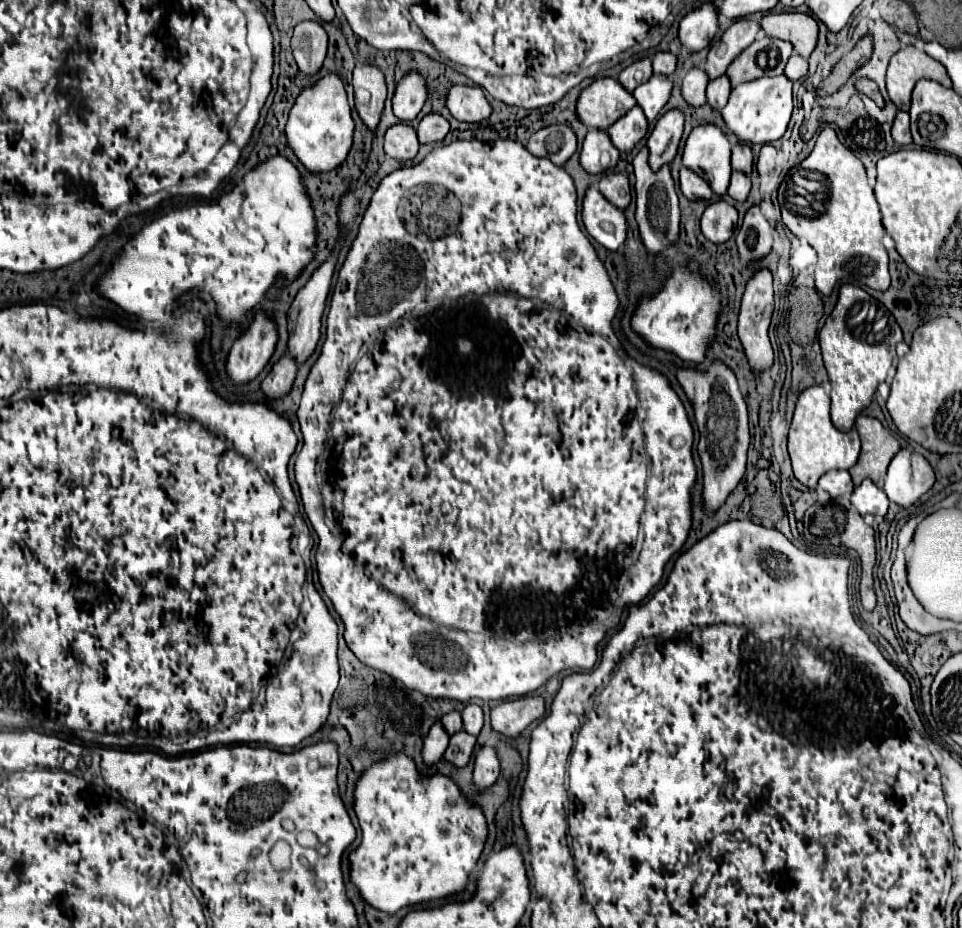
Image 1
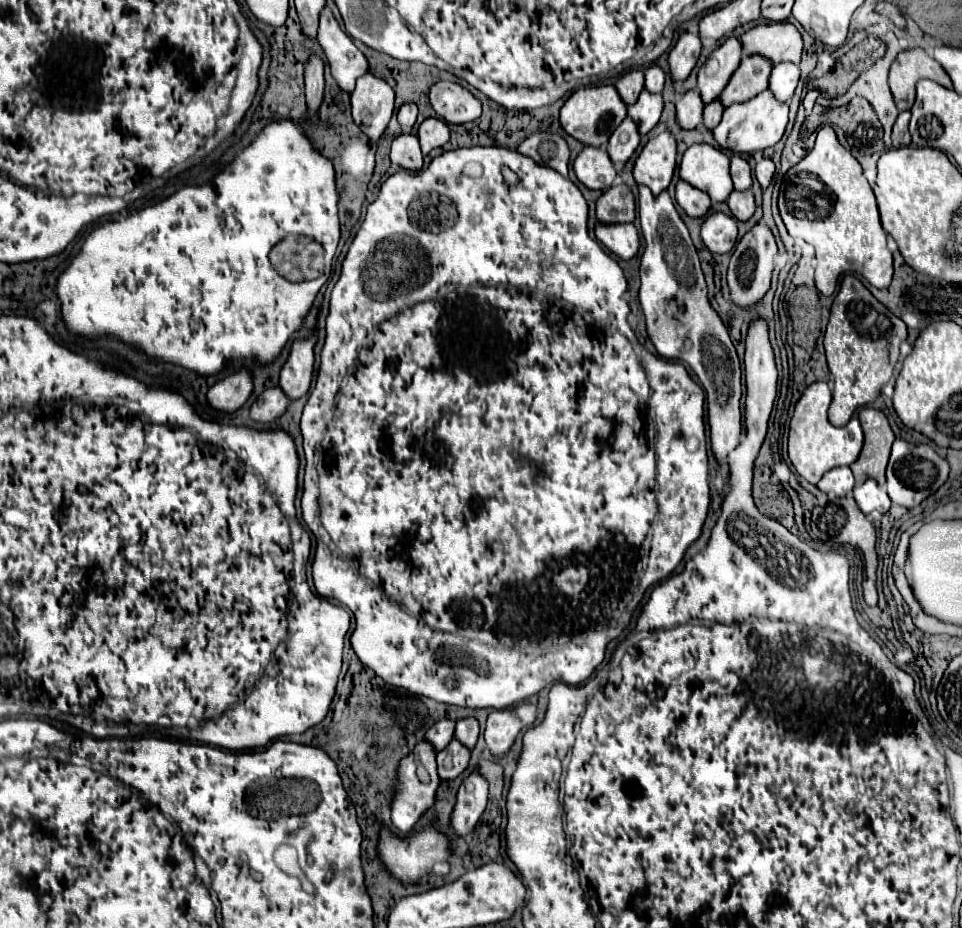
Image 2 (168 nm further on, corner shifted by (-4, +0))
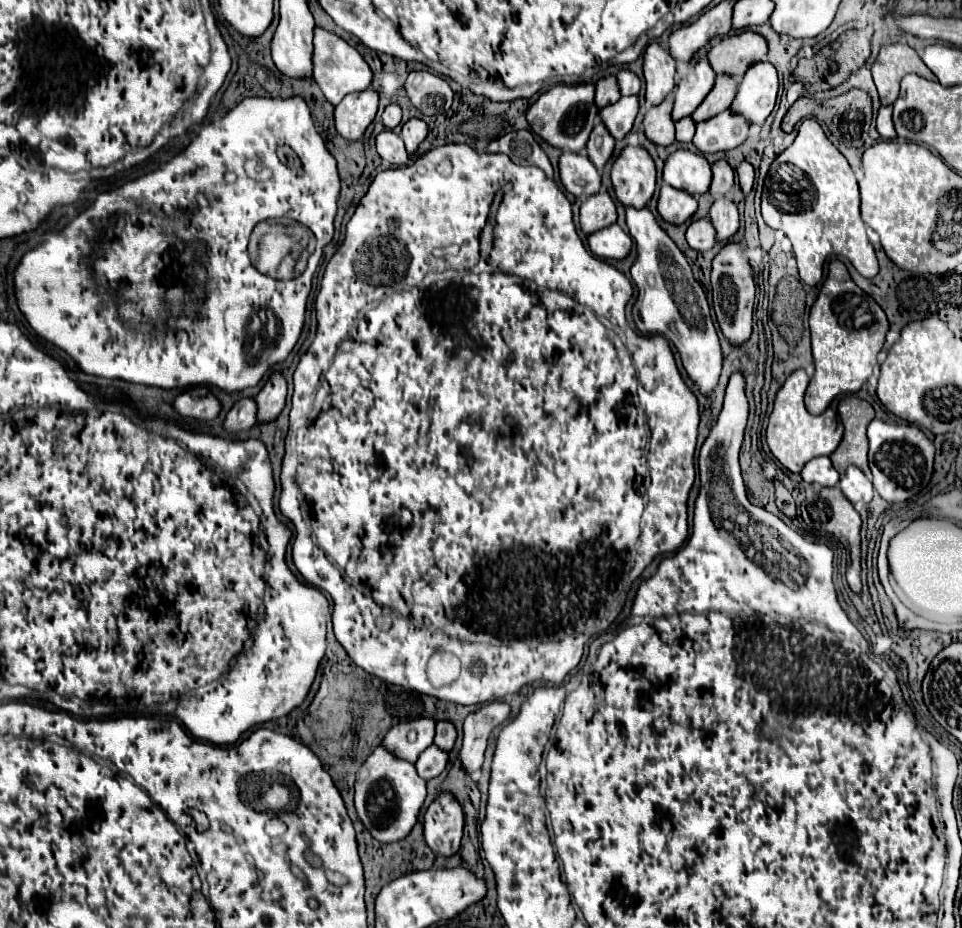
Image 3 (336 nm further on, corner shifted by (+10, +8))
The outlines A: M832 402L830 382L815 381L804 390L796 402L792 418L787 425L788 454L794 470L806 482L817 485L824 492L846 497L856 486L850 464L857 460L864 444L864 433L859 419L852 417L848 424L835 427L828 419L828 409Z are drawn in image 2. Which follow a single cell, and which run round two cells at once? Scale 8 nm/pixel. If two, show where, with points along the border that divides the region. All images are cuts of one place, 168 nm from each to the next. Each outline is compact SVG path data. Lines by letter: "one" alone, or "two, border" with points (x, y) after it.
A: two, border (849, 466), (840, 465), (829, 469), (818, 480), (817, 484)

